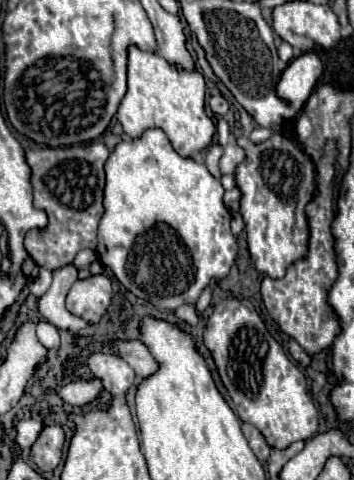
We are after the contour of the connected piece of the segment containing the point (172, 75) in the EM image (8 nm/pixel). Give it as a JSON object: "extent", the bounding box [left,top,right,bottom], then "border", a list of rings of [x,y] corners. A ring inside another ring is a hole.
{"extent":[115,48,215,158],"border":[[[129,48],[127,76],[127,94],[115,114],[127,136],[139,138],[145,130],[161,128],[175,152],[183,158],[191,158],[203,148],[209,148],[215,134],[215,124],[205,112],[206,84],[203,74],[175,70],[155,52]]]}

